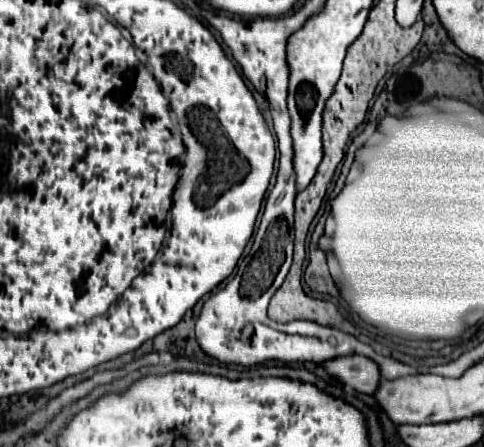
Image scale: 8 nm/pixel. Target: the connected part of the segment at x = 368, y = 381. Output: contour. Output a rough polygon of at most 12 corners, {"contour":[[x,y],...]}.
{"contour":[[341,356],[323,368],[343,384],[373,394],[379,366],[367,356]]}

